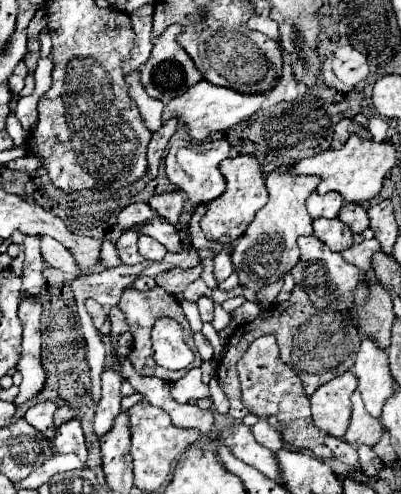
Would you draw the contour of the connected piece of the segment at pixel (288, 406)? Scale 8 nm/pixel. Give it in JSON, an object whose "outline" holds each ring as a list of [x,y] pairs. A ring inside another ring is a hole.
{"outline":[[[264,335],[250,345],[250,349],[238,361],[238,375],[242,385],[244,407],[258,417],[274,415],[282,425],[282,435],[288,445],[314,451],[324,443],[326,433],[316,429],[310,419],[310,397],[304,393],[298,375],[290,367],[286,367],[286,363],[280,361],[280,351],[274,335]]]}

